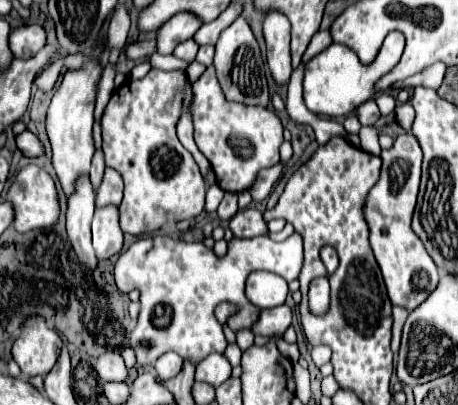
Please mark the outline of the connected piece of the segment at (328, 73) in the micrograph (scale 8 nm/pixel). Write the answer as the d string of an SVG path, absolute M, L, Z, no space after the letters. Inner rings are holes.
M392 31L392 33L388 33L376 61L372 65L364 67L364 65L360 65L354 51L350 51L348 47L344 47L340 43L332 43L328 49L324 49L320 55L312 57L304 65L304 79L302 79L304 95L302 97L304 97L306 107L316 115L328 115L328 117L348 115L360 103L364 103L366 99L370 99L374 95L374 81L380 79L380 75L388 73L400 61L402 51L404 51L402 33ZM328 53L332 53L332 57L328 57Z

